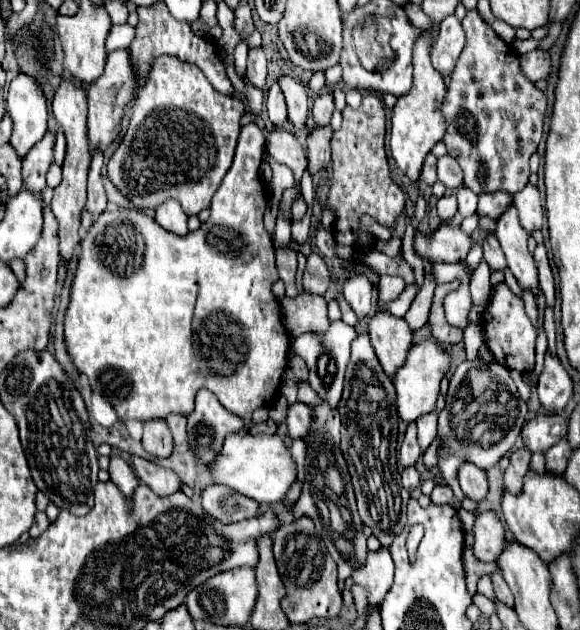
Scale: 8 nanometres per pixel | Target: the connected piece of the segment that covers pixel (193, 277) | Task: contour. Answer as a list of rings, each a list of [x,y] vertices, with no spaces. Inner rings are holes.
[[[256,123],[244,125],[238,137],[236,153],[234,153],[234,163],[230,171],[226,173],[220,189],[216,191],[212,205],[210,205],[210,219],[208,223],[200,225],[198,231],[188,233],[186,237],[178,237],[166,229],[162,229],[152,217],[134,211],[134,209],[116,209],[116,211],[104,211],[94,225],[88,229],[86,237],[80,241],[80,257],[78,257],[78,267],[74,273],[74,281],[70,287],[70,303],[64,313],[64,337],[66,337],[66,349],[76,365],[80,375],[88,377],[88,383],[92,387],[92,393],[102,395],[104,399],[110,401],[110,405],[116,409],[118,419],[128,421],[128,419],[138,419],[138,421],[150,421],[150,419],[164,419],[170,413],[180,413],[180,415],[190,415],[194,409],[194,395],[200,387],[210,389],[220,403],[234,415],[242,417],[244,427],[252,425],[252,413],[260,407],[266,407],[268,401],[272,401],[278,395],[280,389],[280,377],[286,369],[286,351],[290,345],[290,337],[282,325],[280,319],[280,303],[270,295],[270,283],[278,279],[276,267],[274,267],[274,243],[264,229],[264,211],[266,211],[266,189],[260,181],[260,163],[262,163],[262,153],[264,153],[264,135],[262,129]],[[218,249],[236,249],[236,257],[228,257],[220,253]]]

